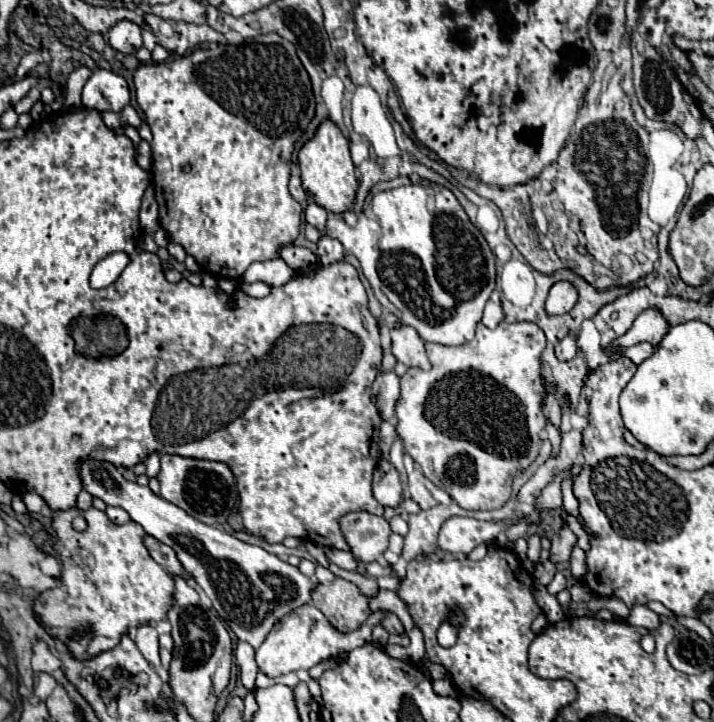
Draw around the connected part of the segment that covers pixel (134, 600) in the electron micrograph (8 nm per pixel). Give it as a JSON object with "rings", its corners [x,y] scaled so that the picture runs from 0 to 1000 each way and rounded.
{"rings":[[[99,704],[83,709],[83,715],[74,720],[74,731],[80,734],[77,762],[83,765],[83,773],[88,778],[88,795],[80,814],[60,820],[49,831],[49,850],[63,873],[85,886],[105,911],[127,911],[161,898],[169,878],[175,878],[181,870],[192,870],[200,861],[217,864],[223,859],[231,859],[242,831],[242,801],[209,770],[206,759],[200,756],[203,737],[195,726],[178,723],[172,729],[164,729],[150,717],[147,709],[125,704],[122,709],[113,709],[113,715],[122,720],[122,731],[111,737],[99,726],[105,715],[111,715],[111,706]]]}

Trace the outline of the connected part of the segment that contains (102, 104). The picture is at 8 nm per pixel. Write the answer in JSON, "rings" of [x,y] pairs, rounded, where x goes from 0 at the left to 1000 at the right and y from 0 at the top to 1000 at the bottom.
{"rings":[[[136,94],[119,114],[113,136],[119,150],[167,155],[172,147],[181,144],[183,134],[181,118],[172,105],[155,97]]]}

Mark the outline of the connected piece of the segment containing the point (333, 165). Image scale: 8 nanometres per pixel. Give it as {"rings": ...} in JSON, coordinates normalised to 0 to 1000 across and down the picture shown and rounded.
{"rings":[[[464,163],[452,166],[452,172],[444,175],[441,188],[433,191],[419,208],[419,233],[424,260],[438,271],[447,285],[469,296],[480,296],[486,288],[492,288],[500,263],[497,230],[489,211],[489,194],[480,188],[475,175]]]}

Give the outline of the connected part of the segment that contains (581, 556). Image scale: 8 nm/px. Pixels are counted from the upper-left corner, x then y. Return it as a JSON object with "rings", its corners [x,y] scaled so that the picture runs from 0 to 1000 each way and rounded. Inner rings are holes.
{"rings":[[[805,756],[805,765],[800,765],[800,792],[808,803],[814,803],[819,795],[819,765],[811,756]]]}

